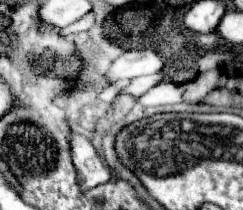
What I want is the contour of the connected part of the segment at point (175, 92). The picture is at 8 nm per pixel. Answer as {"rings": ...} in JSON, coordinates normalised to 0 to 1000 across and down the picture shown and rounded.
{"rings":[[[658,400],[642,419],[626,419],[617,438],[601,438],[576,486],[593,505],[691,505],[691,495],[741,495],[757,486],[757,410],[749,400]]]}

